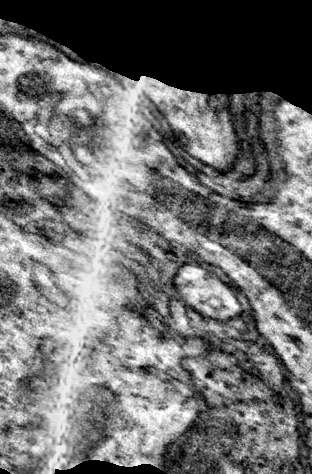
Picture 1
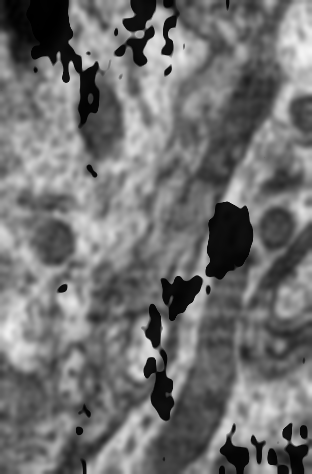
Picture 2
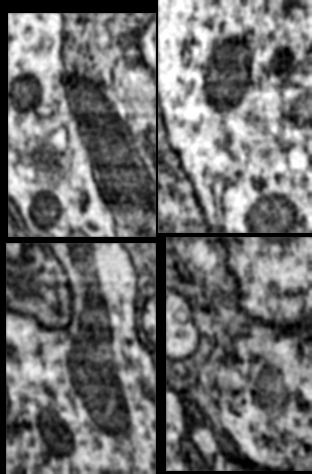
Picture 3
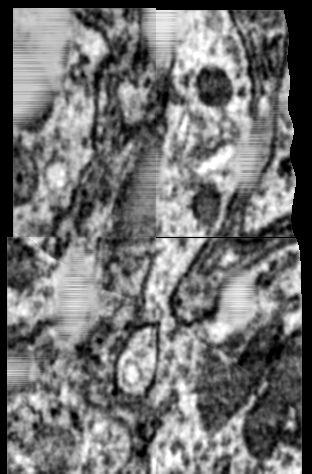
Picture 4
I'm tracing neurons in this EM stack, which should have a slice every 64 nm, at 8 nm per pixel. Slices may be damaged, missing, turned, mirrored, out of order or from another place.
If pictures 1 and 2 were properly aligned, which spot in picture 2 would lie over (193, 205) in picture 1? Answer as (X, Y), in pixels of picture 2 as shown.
(228, 306)

